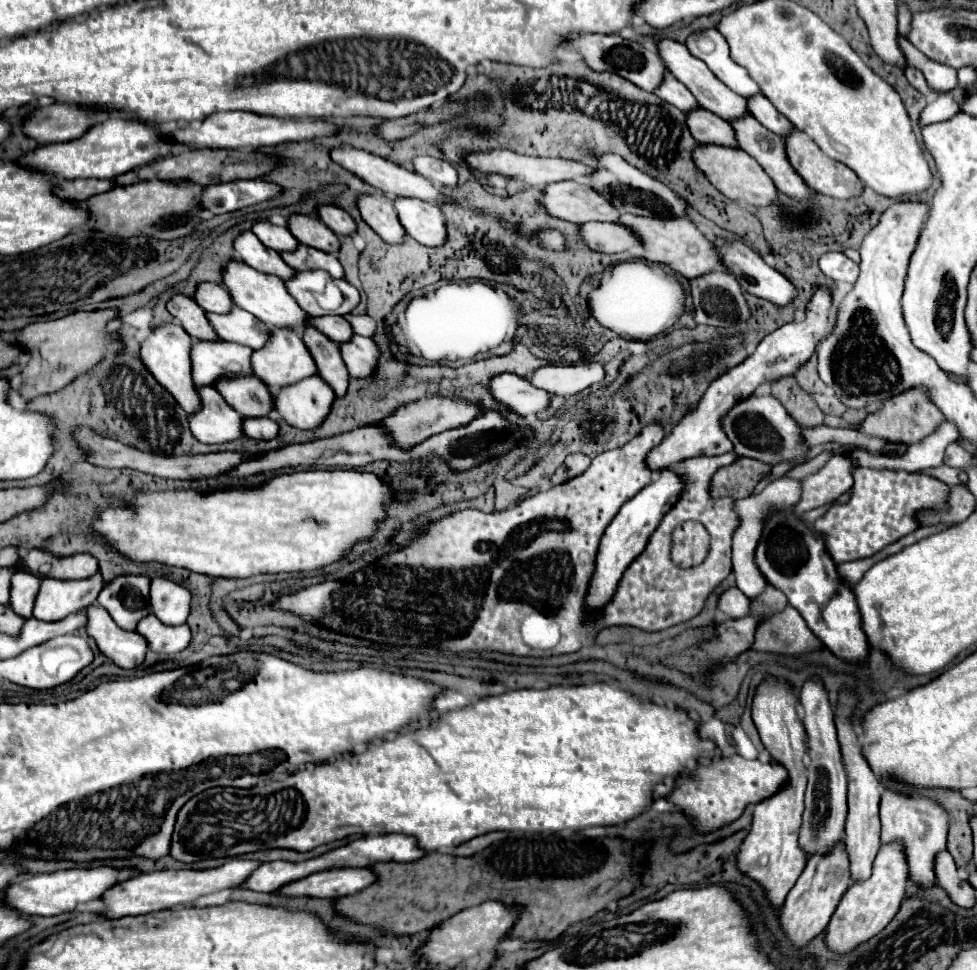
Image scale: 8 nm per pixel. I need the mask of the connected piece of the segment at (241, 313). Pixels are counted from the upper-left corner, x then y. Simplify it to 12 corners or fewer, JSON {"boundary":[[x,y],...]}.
{"boundary":[[234,306],[226,314],[206,312],[218,338],[258,350],[268,326]]}

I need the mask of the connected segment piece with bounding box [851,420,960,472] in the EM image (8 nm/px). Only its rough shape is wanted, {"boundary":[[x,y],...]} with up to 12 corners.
{"boundary":[[942,422],[904,456],[856,450],[854,465],[890,470],[926,470],[942,464],[946,446],[960,436]]}

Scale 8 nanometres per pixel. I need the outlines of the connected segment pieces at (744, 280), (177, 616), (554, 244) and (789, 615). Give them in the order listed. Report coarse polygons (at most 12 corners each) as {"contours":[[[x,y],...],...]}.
{"contours":[[[722,240],[722,266],[744,292],[786,306],[796,288],[750,246]],[[152,578],[148,602],[164,624],[184,624],[190,592]],[[542,230],[536,238],[544,248],[562,250],[564,236],[558,230]],[[796,608],[758,626],[754,650],[802,656],[822,648]]]}

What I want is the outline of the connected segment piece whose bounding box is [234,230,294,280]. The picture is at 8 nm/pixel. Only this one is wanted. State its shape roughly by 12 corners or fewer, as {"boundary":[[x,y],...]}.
{"boundary":[[250,230],[234,238],[242,262],[282,280],[294,276],[280,254],[266,248]]}

